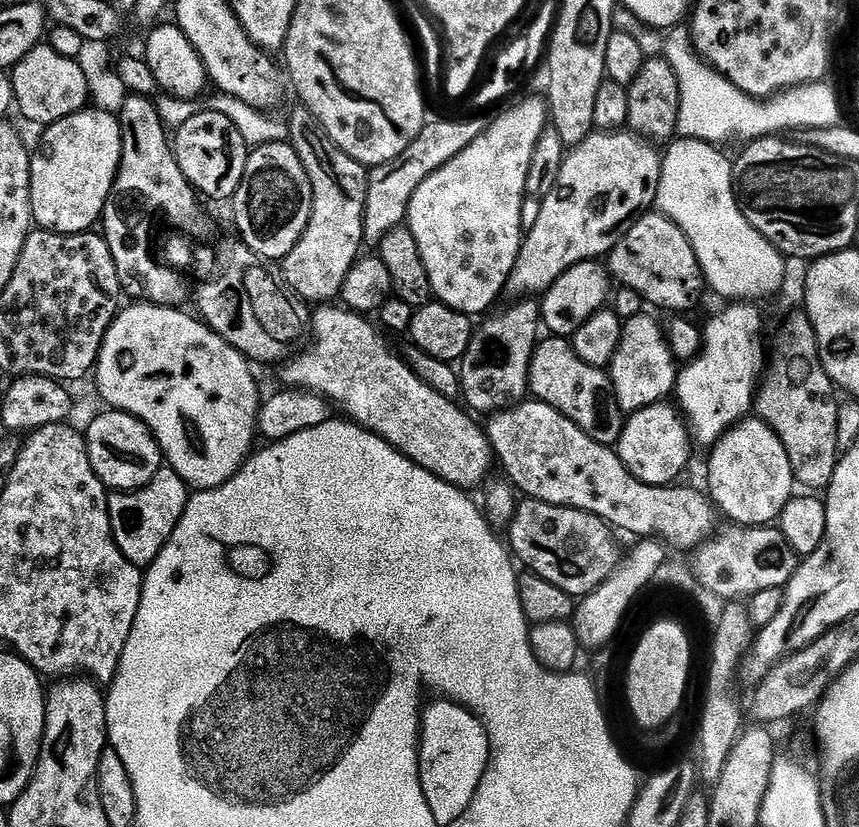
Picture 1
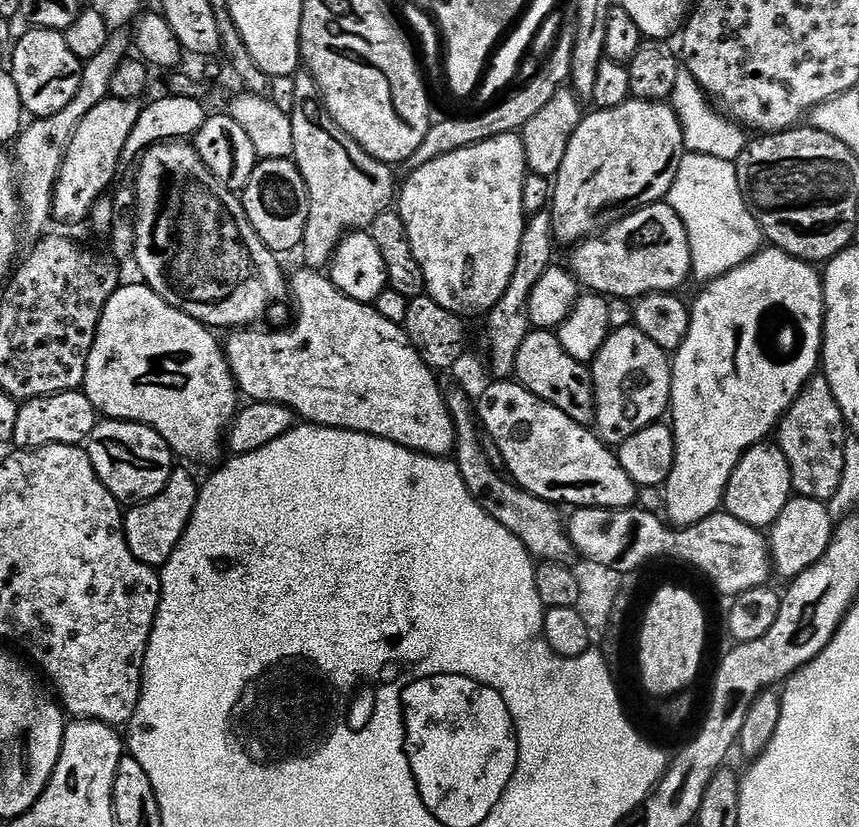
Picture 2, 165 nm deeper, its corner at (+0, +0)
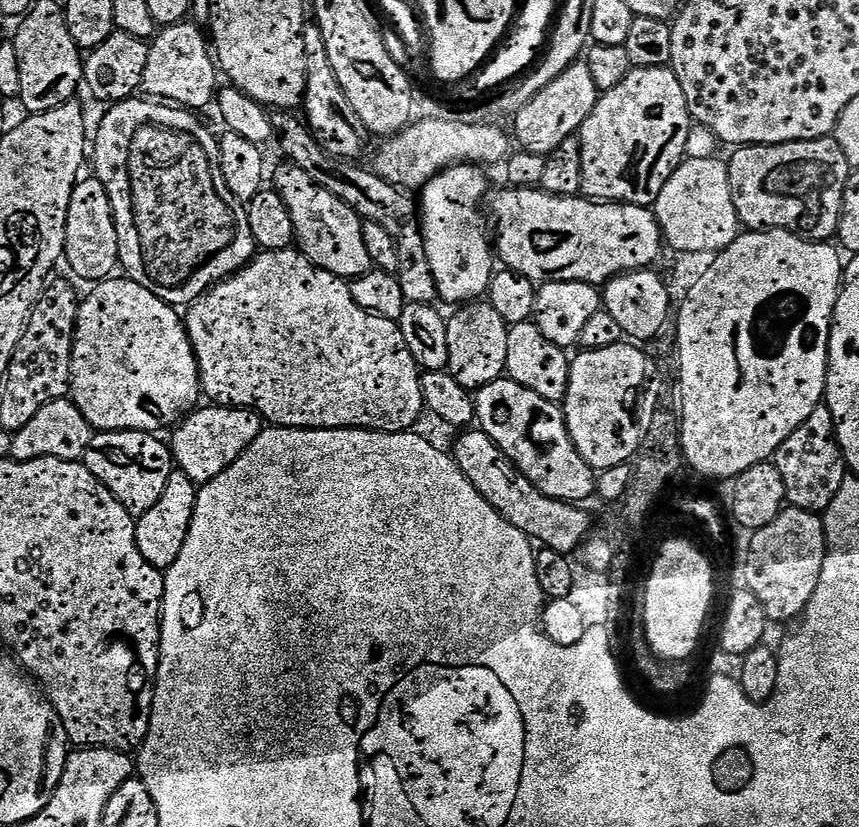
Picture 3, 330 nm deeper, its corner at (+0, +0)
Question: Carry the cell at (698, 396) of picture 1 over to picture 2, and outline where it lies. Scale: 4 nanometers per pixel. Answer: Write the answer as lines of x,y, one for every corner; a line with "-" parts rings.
771,246
765,247
734,270
730,270
725,276
720,276
717,280
711,281
708,288
696,300
696,305
691,305
692,321
688,327
686,338
682,346
671,357
672,365
672,403
670,405
670,427
672,437
676,443
676,453
674,454
674,466
668,475
668,481
662,485
664,492
664,510
669,525
677,529
690,527
692,524
702,522
703,519
710,518
711,515
721,511
726,486
738,466
738,462
743,458
745,452
756,444
765,443
768,436
777,431
780,417
786,415
788,407
796,401
798,394
808,385
808,381
817,375
822,364
822,353
824,350
824,277
821,269
815,264
809,264
806,260
799,260
790,254
786,254
781,248

